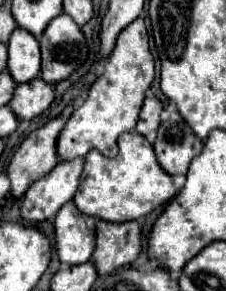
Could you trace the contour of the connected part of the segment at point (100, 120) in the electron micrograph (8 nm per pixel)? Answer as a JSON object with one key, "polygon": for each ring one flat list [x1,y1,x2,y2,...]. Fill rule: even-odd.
{"polygon":[[143,18,131,22,117,38,117,44,107,58,105,72,95,80,89,90,87,100,77,106,67,120,65,128,57,140,57,152,61,160,85,156,91,148,97,148,101,154,113,158,117,154,119,134,135,128,139,110,145,100,145,92,151,86,155,76,155,60,149,52,149,38]]}

